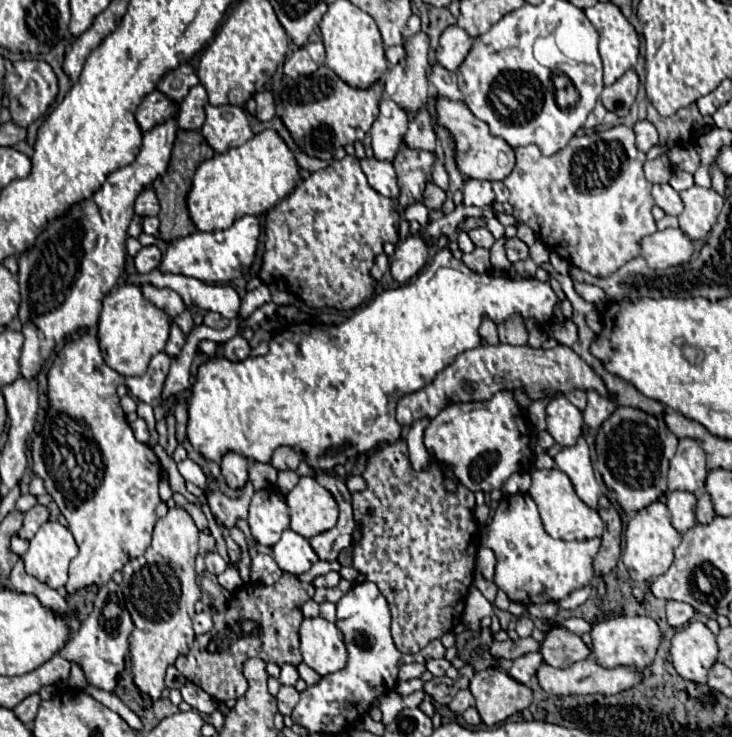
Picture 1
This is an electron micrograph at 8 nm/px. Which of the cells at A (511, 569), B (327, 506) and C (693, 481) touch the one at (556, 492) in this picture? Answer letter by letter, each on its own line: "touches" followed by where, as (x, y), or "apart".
A: touches (546, 530)
B: apart
C: apart

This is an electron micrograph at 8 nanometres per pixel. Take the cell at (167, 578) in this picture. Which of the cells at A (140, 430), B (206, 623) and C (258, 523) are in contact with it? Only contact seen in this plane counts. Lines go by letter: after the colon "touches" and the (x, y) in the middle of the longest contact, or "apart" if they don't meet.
A: apart
B: touches (192, 624)
C: apart

